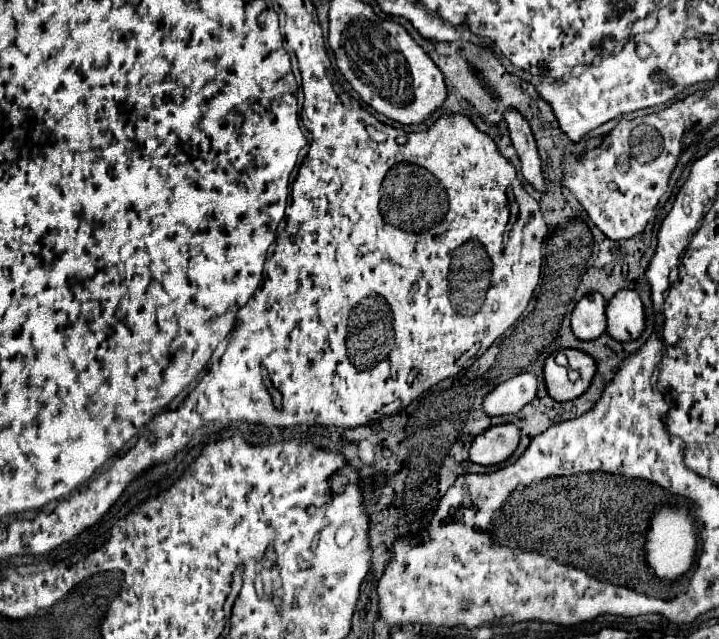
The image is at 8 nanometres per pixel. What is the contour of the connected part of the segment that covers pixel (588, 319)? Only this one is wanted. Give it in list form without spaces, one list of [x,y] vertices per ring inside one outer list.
[[[601,293],[579,299],[571,315],[571,331],[581,341],[591,341],[605,333],[605,299]]]

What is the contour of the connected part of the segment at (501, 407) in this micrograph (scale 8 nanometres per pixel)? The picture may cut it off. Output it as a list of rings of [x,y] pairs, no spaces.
[[[533,373],[515,375],[495,385],[483,397],[483,411],[487,415],[511,415],[527,405],[537,393],[537,377]]]

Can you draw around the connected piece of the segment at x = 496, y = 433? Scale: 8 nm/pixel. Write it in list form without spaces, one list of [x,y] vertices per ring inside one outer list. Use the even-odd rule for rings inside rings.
[[[511,423],[493,425],[479,433],[469,449],[469,461],[477,465],[495,465],[505,461],[519,443],[519,431]]]

